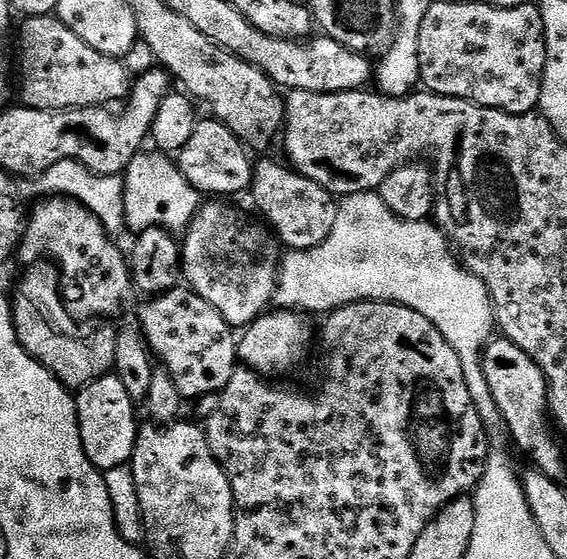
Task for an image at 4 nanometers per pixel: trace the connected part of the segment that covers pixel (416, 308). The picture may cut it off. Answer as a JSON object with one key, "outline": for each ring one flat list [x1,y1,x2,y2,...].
{"outline":[[370,190,346,195,339,202,333,232,329,232,320,246,312,250,287,250,282,255,279,287,275,290,273,302,281,310,320,316,326,316,331,311,354,302,392,302,413,308,413,312,421,312,421,316,425,316,425,320,432,322,437,332,449,340,449,348,457,352,461,368,465,372,465,384,469,384,469,396,473,396,473,404,484,426,494,428,495,425,500,425,499,409,497,404,493,404,493,396,489,392,489,384,485,384,483,371,483,350,497,330,495,310,491,307,491,297,485,284,481,284,481,280,477,280,477,276,470,274,463,267,462,261,457,260,456,251,438,226,430,221,410,222,398,218,389,204,381,200,378,192]]}

